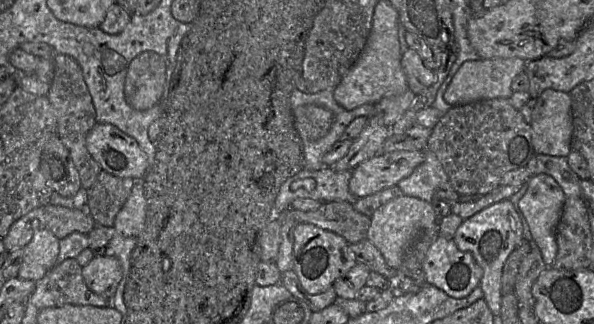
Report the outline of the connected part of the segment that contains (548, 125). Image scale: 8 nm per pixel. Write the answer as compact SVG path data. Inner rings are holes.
M544 90L537 98L530 126L535 153L567 157L573 132L570 94Z

